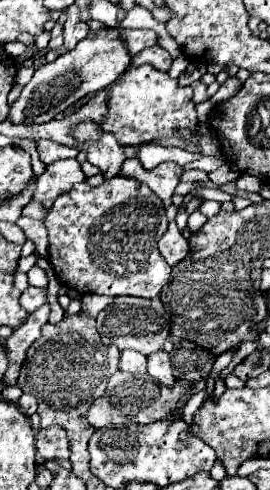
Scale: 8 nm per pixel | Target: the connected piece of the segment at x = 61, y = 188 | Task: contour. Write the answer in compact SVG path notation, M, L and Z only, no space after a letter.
M76 158L56 160L46 166L46 170L36 180L36 190L32 200L44 204L58 198L62 192L68 192L76 182L82 182L86 176L78 166Z

